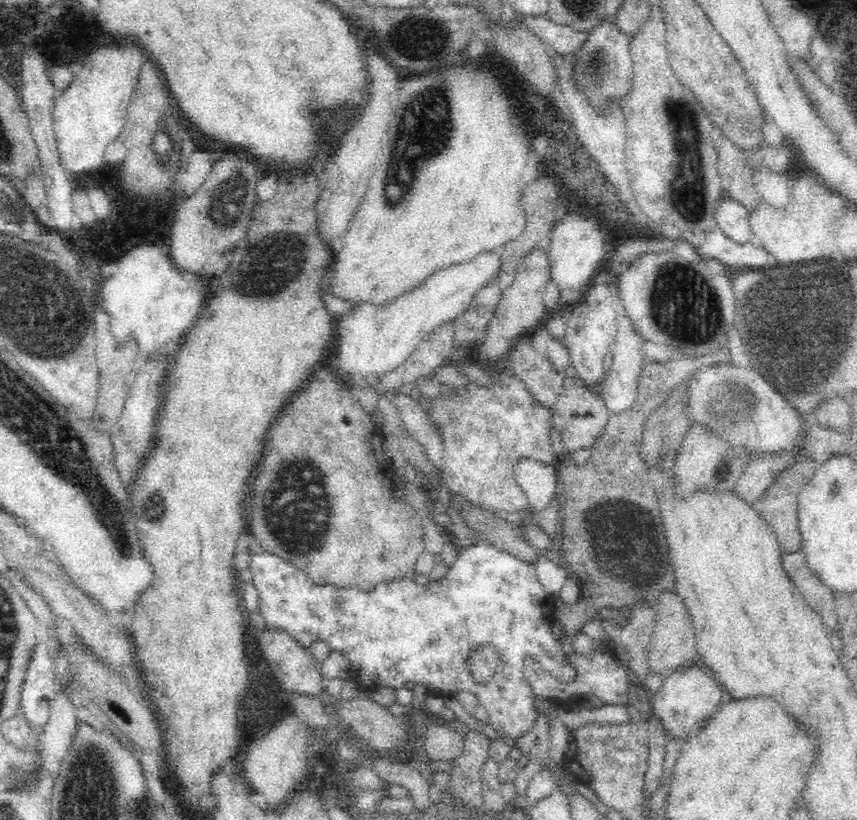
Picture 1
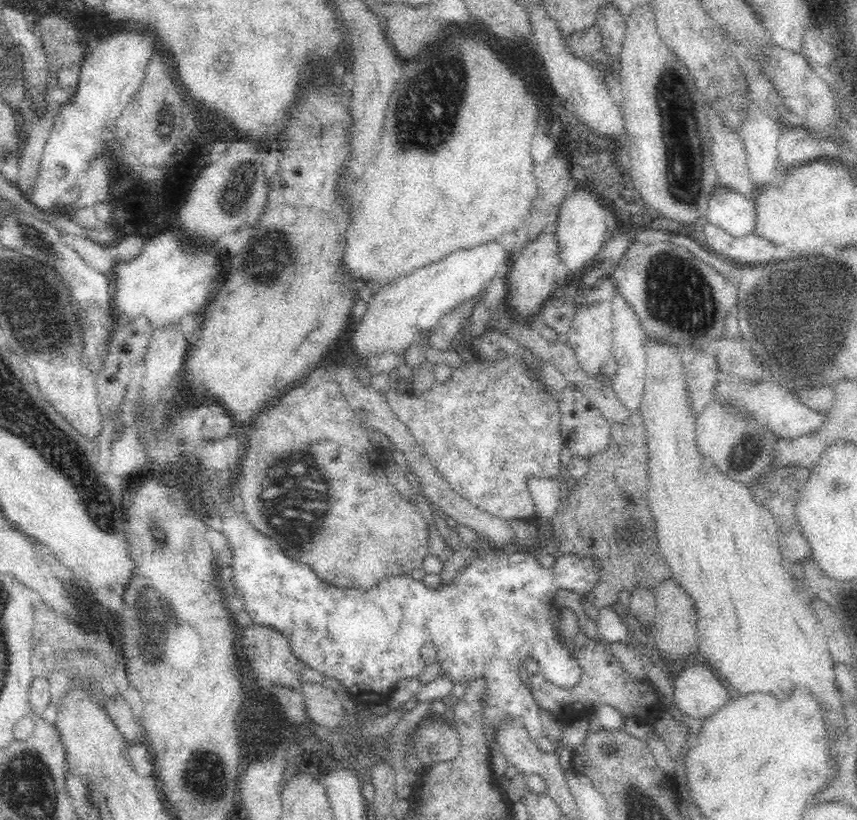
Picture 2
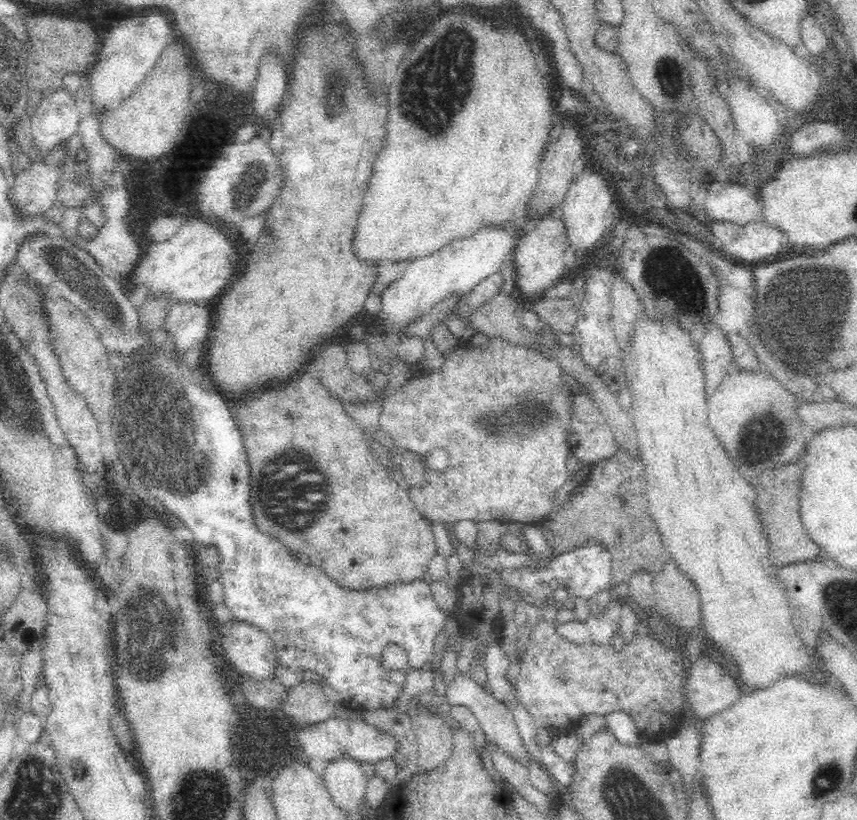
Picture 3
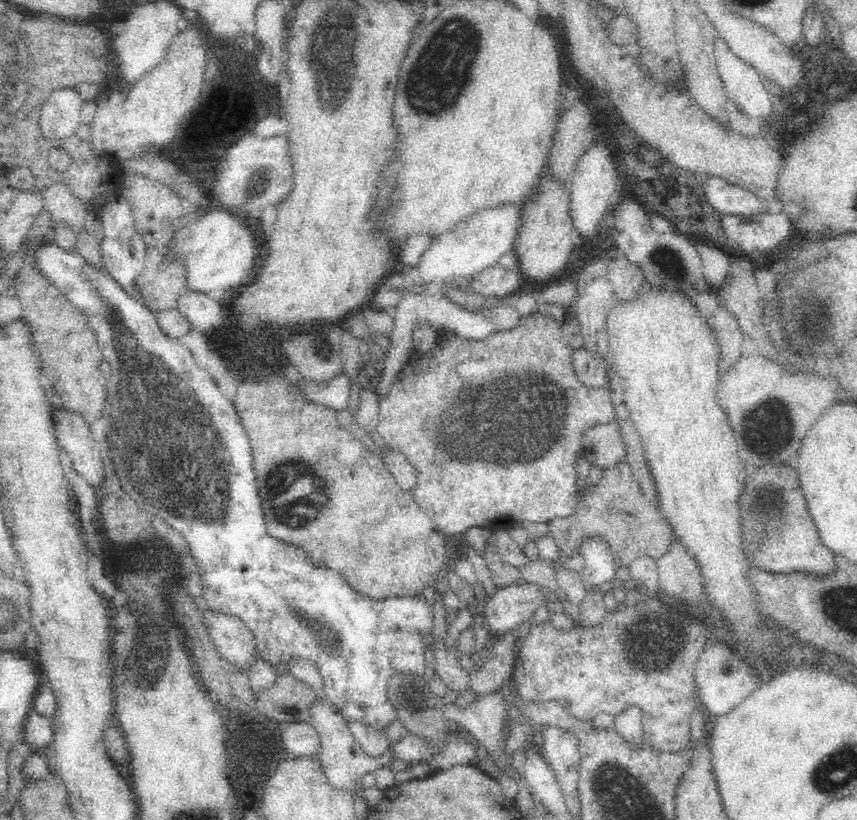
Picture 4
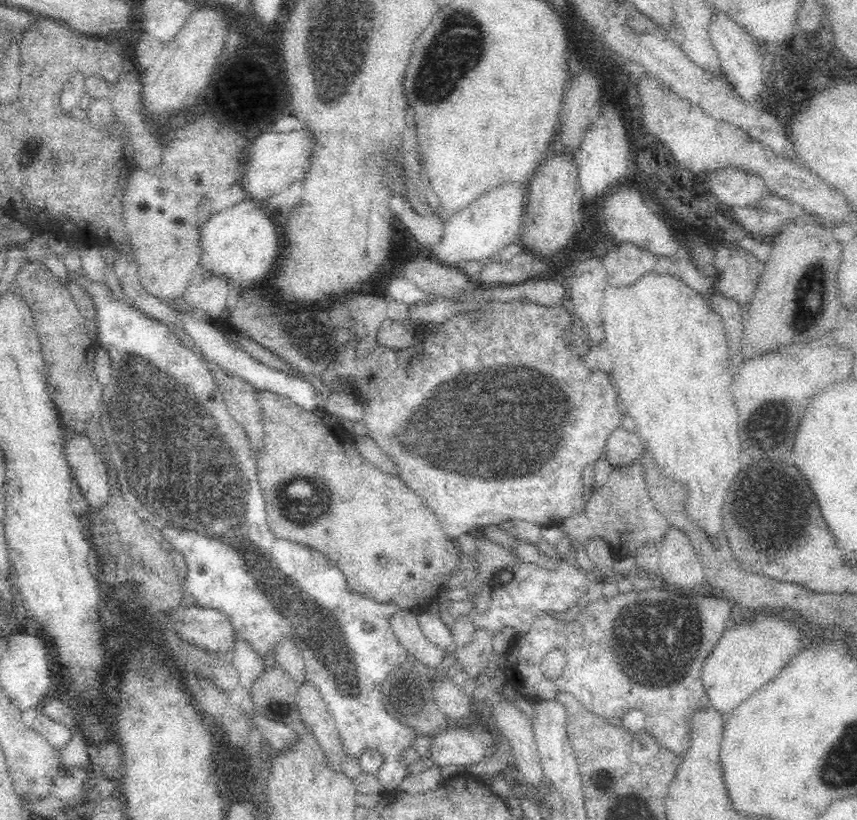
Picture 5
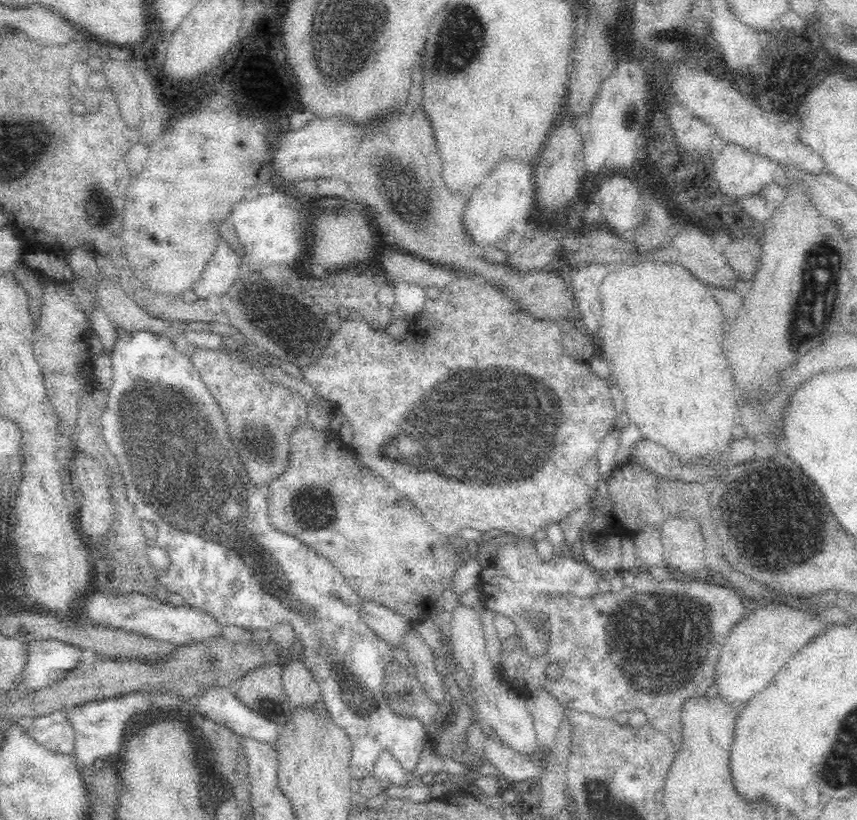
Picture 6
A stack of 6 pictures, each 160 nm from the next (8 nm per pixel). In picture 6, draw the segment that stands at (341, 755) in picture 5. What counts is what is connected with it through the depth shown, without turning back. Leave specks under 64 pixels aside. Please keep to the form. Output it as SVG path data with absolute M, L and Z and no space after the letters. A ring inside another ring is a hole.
M291 659L280 666L280 678L282 690L292 708L299 705L312 705L320 700L316 677L302 659Z

